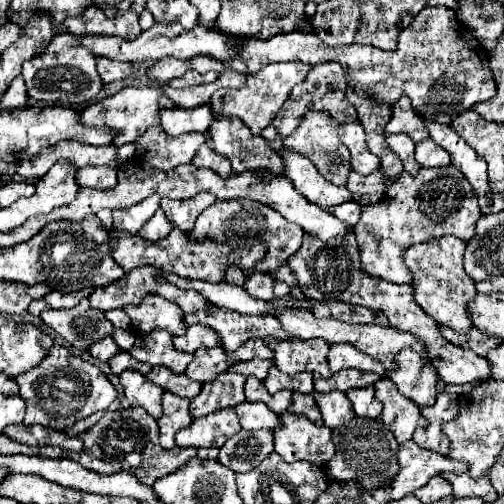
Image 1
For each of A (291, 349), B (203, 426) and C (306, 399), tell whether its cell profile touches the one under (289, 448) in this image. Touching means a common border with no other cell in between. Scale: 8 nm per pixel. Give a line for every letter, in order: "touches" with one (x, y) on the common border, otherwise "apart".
A: apart
B: apart
C: touches (306, 417)

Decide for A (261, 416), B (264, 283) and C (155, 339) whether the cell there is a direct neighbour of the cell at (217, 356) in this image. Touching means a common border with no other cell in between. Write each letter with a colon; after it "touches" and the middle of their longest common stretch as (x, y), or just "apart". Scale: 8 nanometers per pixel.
A: apart
B: apart
C: touches (189, 363)

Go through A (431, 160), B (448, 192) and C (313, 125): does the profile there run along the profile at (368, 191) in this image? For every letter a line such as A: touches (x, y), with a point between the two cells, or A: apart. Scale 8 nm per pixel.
A: apart
B: touches (379, 201)
C: touches (347, 177)

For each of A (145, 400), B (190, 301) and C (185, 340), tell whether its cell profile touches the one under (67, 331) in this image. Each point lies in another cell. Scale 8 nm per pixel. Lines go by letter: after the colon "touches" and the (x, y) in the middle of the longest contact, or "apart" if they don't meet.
A: apart
B: touches (93, 307)
C: apart

